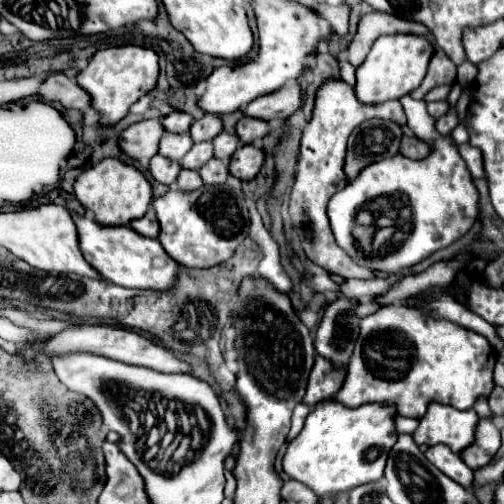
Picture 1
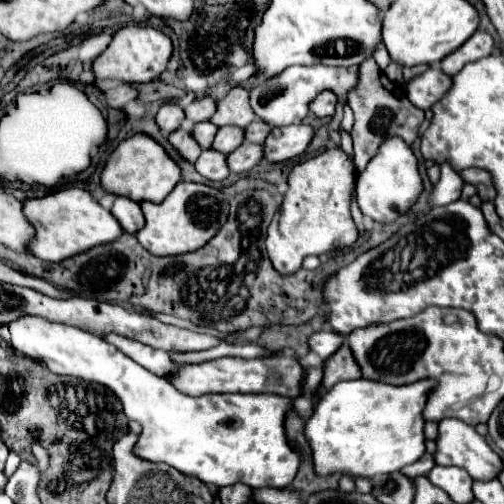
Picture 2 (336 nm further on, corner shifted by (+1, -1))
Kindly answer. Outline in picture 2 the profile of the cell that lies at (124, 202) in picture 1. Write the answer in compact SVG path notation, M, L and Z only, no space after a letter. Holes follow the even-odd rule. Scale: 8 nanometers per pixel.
M138 133L124 139L108 157L108 163L102 171L102 187L120 197L128 197L132 201L152 201L160 203L178 183L182 181L182 171L176 161L166 153L166 149L154 141L150 135Z

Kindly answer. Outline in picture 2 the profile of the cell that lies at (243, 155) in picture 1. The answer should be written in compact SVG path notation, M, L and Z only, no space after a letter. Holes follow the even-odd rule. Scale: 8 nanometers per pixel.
M304 123L274 127L264 143L264 159L270 163L288 161L304 153L312 137L314 137L314 127L304 125Z

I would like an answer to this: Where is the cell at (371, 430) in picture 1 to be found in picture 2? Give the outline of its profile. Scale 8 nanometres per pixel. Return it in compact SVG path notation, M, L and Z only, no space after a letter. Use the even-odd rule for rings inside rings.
M364 377L354 381L340 381L334 385L334 389L328 389L318 401L312 419L306 423L306 437L312 447L314 471L318 475L344 473L352 477L376 477L400 471L404 465L418 461L426 453L422 409L432 389L434 381L430 379L422 379L410 385L386 385Z

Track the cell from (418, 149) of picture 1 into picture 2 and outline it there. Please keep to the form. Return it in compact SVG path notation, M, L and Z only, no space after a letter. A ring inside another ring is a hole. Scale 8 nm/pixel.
M466 169L466 171L462 171L460 175L462 175L462 179L464 179L466 183L476 185L478 195L480 195L482 199L494 201L496 189L494 189L494 181L492 181L490 173L486 173L484 169Z

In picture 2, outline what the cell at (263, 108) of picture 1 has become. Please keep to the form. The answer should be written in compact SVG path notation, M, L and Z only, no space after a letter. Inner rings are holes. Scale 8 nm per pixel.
M322 91L322 93L310 103L310 111L312 111L316 117L330 117L330 115L334 115L336 103L338 103L338 95L334 95L334 91Z

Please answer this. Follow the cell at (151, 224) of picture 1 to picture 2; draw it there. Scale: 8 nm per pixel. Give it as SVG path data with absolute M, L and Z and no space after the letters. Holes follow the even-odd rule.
M116 197L114 207L112 207L112 215L118 219L118 223L122 225L122 229L126 233L136 233L138 229L144 227L144 217L140 211L140 205L136 201L130 201L126 197Z

